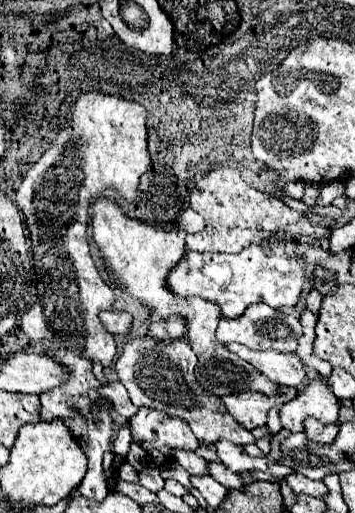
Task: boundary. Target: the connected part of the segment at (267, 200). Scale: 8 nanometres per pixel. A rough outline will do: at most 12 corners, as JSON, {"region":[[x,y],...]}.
{"region":[[231,167],[191,191],[193,251],[239,253],[273,233],[329,235]]}

